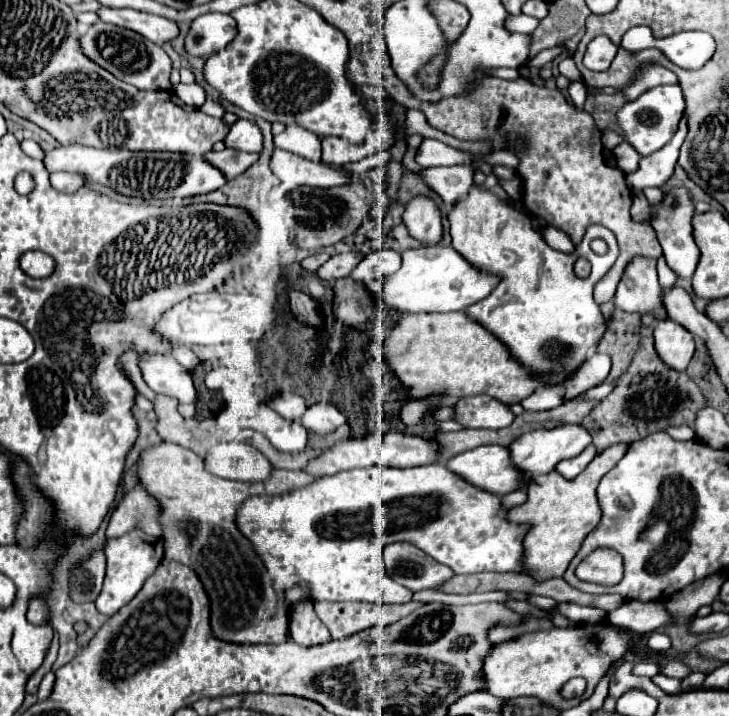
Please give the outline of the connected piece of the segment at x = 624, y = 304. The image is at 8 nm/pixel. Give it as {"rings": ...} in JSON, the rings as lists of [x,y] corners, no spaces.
{"rings":[[[633,258],[623,274],[623,280],[619,282],[613,302],[625,312],[651,314],[661,320],[667,318],[661,296],[663,290],[657,282],[657,260]]]}

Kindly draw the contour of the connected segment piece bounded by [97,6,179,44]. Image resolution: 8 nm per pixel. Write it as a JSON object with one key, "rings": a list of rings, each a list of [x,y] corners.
{"rings":[[[101,6],[97,10],[99,20],[107,22],[107,24],[115,24],[121,28],[129,28],[141,36],[145,36],[147,40],[159,44],[159,42],[169,42],[179,34],[179,28],[173,20],[155,16],[155,14],[145,14],[139,10],[113,10],[107,6]]]}

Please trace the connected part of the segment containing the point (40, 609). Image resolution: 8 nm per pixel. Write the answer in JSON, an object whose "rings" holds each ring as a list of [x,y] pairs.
{"rings":[[[33,600],[27,610],[27,620],[33,624],[41,624],[45,622],[45,616],[47,616],[47,608],[41,604],[41,600]]]}

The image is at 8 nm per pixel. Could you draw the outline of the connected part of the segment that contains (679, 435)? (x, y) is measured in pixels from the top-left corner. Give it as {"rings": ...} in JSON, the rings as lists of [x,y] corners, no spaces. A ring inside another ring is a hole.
{"rings":[[[681,424],[681,426],[675,426],[675,428],[669,428],[667,430],[675,440],[693,440],[695,438],[695,432],[689,424]]]}

